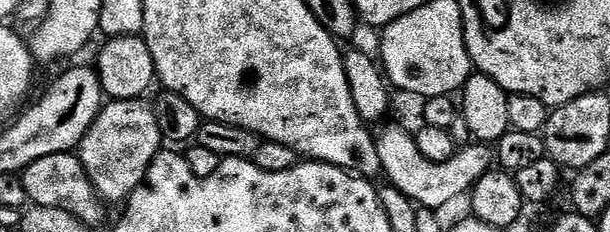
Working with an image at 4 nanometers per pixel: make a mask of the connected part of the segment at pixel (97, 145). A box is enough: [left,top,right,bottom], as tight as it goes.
[77,99,164,202]

